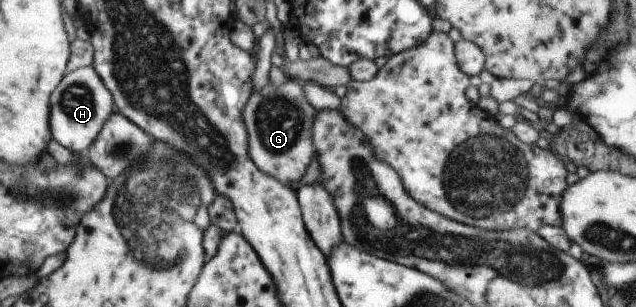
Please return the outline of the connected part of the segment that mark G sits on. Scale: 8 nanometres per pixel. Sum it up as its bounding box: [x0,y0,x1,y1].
[242,79,315,183]

